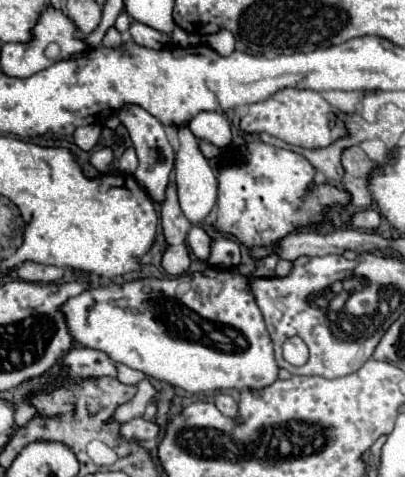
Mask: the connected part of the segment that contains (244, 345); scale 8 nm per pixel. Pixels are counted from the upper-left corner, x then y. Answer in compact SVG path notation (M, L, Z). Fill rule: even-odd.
M207 267L205 271L193 271L193 273L185 273L181 277L173 277L173 279L135 279L135 281L127 281L123 285L105 285L105 287L93 287L93 289L85 289L81 295L75 295L71 299L67 299L63 303L63 315L65 315L65 321L67 321L67 329L71 333L71 337L87 347L87 349L97 349L97 351L103 351L109 355L111 361L115 363L123 363L131 369L137 369L137 371L143 371L147 377L153 377L153 379L159 379L159 381L165 381L173 387L181 387L189 393L213 393L217 389L261 389L265 385L271 385L275 379L277 379L277 363L275 363L275 357L273 357L273 343L269 339L269 333L265 329L265 323L263 323L263 315L255 303L255 297L253 293L249 291L249 277L245 275L239 275L237 271L221 271L221 269L215 269L215 267ZM181 285L185 285L187 289L181 291Z

